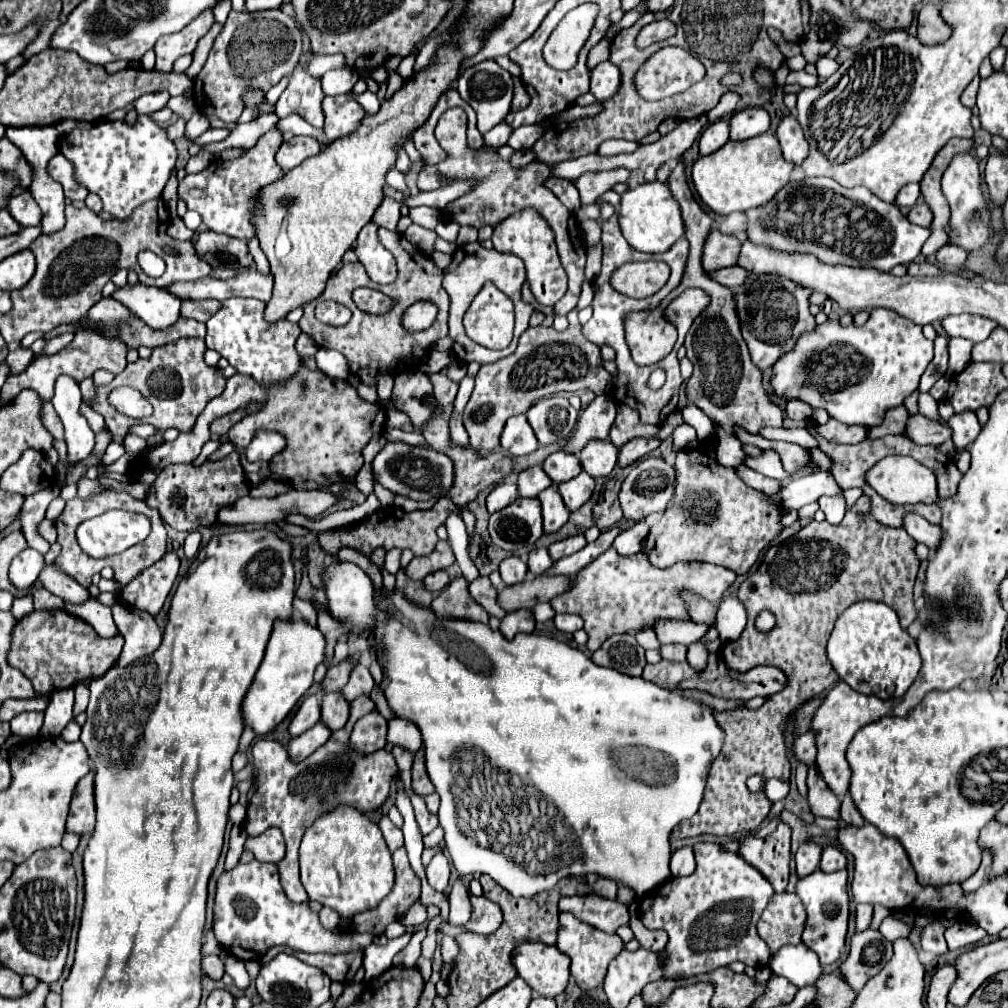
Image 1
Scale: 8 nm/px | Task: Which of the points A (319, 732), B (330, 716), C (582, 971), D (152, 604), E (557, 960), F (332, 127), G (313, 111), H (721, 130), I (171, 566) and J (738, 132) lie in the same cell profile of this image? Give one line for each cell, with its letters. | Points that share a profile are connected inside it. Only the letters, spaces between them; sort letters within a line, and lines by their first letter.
A
B
C
D I
E
F
G
H
J

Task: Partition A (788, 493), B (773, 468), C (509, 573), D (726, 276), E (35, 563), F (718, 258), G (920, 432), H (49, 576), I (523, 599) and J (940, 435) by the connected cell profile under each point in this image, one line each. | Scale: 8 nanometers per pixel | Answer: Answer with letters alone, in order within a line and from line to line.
A
B
C
D
E
F
G J
H
I

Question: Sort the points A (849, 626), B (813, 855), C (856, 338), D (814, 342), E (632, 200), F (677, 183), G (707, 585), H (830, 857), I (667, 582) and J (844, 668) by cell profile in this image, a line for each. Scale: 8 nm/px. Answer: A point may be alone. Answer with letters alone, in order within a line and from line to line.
A J
B
C D
E
F
G I
H

